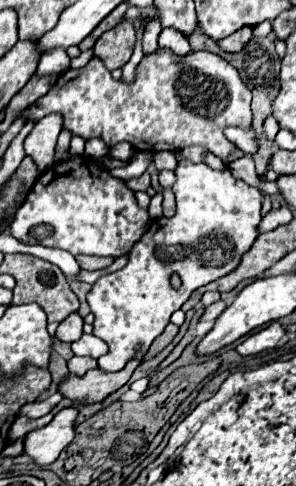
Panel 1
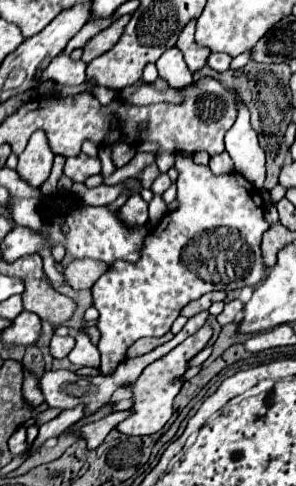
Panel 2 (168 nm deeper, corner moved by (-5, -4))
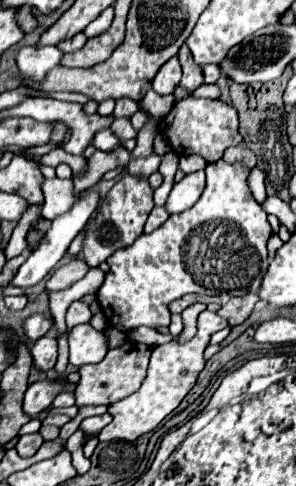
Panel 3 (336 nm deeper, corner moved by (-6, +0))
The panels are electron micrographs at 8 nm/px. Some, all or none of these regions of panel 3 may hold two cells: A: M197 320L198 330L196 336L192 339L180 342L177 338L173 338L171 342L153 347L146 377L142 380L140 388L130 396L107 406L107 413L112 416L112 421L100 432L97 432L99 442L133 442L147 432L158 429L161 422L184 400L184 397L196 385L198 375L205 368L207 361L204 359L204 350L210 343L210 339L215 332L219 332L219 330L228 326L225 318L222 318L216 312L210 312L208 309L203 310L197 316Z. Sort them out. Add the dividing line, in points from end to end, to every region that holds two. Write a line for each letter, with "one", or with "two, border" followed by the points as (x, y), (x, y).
A: one

